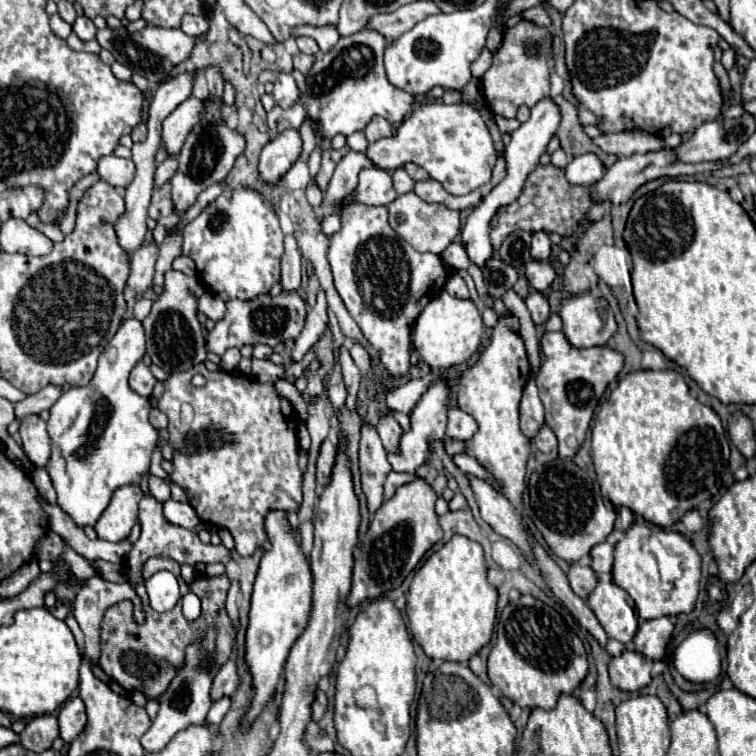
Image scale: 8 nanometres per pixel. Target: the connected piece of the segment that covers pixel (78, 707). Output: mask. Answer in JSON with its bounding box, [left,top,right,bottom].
[58,697,86,743]

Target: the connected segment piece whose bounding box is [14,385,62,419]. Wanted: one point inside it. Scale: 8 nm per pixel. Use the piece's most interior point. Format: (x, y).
(33, 404)

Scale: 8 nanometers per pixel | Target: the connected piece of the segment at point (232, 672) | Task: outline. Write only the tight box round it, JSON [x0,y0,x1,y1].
[210,657,238,701]

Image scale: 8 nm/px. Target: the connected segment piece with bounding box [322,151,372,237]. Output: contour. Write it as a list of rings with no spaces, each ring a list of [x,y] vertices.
[[[350,151],[338,165],[336,171],[328,183],[324,201],[322,201],[322,233],[326,237],[332,237],[336,231],[340,231],[340,215],[346,205],[346,199],[352,195],[352,191],[358,185],[358,173],[366,167],[370,167],[370,159],[364,153]]]

